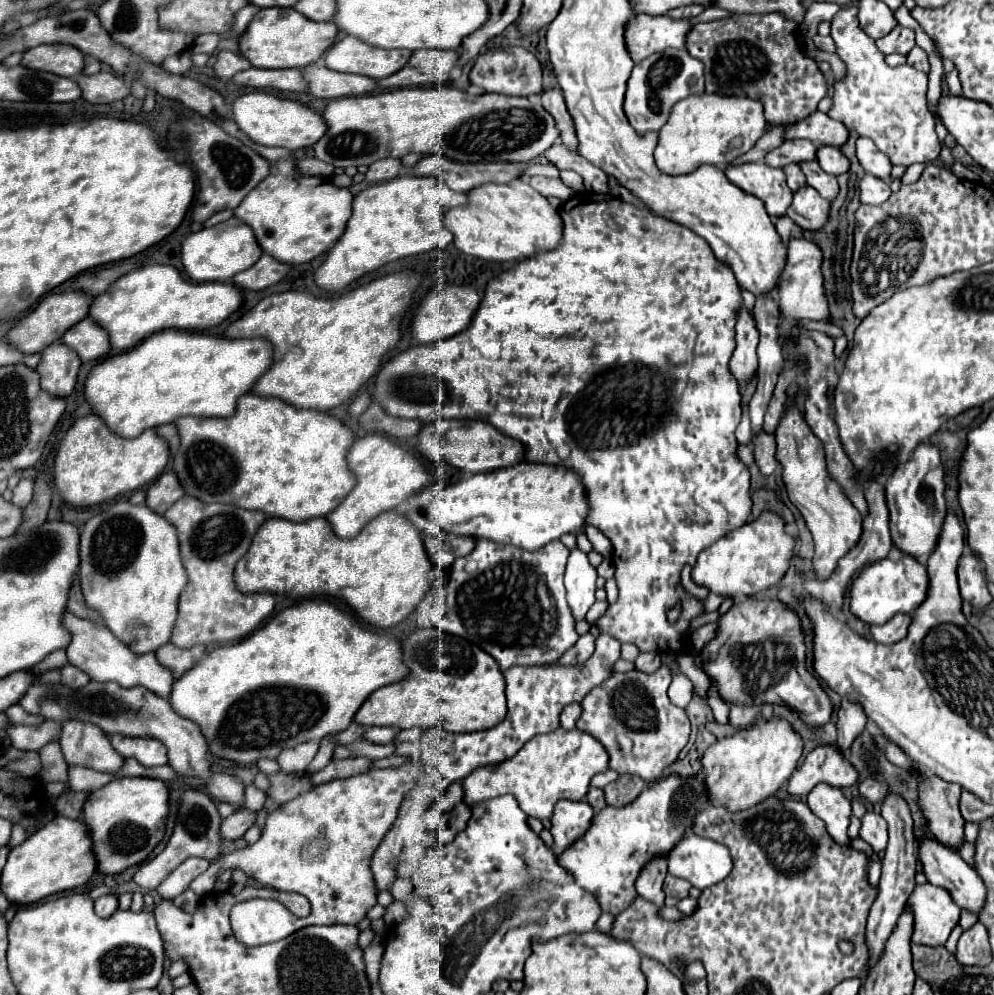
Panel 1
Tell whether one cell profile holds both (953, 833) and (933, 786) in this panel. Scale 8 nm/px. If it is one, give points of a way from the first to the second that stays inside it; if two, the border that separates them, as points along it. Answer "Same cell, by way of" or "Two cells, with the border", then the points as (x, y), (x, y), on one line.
Same cell, by way of (949, 830)

